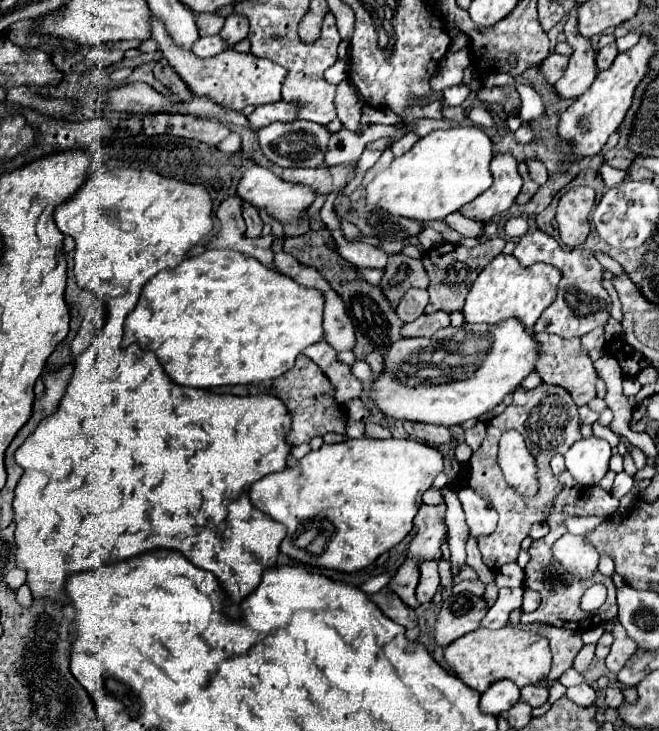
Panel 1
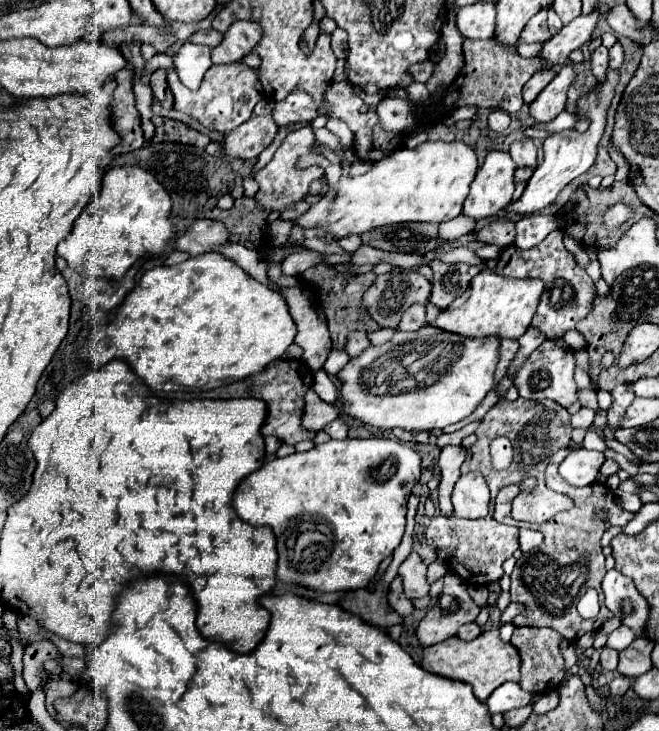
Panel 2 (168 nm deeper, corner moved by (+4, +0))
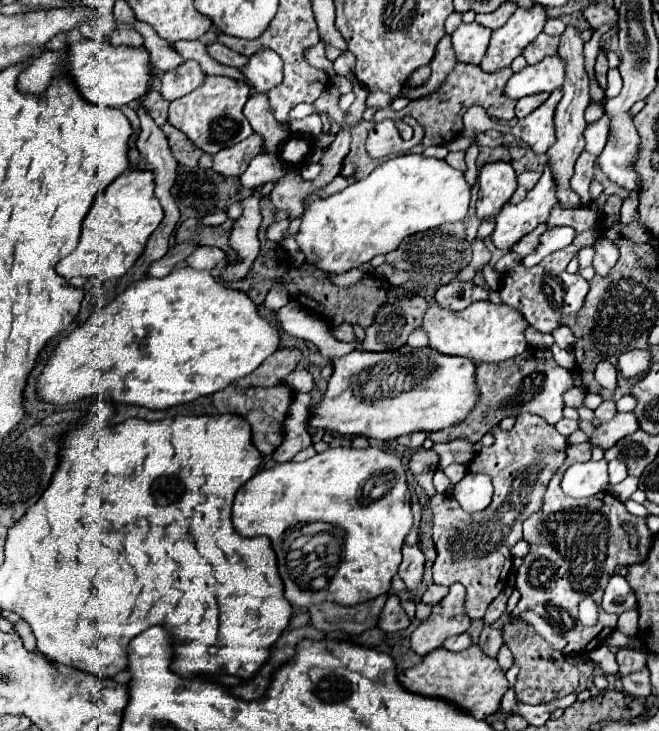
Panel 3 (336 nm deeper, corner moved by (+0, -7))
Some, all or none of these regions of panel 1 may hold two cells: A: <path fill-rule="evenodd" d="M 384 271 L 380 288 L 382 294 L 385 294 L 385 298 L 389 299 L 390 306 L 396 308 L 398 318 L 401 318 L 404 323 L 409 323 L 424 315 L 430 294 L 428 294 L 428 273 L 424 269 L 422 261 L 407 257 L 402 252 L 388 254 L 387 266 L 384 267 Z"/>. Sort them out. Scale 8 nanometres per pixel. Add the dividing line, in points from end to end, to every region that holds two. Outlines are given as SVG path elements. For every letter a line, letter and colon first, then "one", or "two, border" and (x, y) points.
A: two, border (427, 290), (416, 285), (411, 286), (402, 295), (396, 307)

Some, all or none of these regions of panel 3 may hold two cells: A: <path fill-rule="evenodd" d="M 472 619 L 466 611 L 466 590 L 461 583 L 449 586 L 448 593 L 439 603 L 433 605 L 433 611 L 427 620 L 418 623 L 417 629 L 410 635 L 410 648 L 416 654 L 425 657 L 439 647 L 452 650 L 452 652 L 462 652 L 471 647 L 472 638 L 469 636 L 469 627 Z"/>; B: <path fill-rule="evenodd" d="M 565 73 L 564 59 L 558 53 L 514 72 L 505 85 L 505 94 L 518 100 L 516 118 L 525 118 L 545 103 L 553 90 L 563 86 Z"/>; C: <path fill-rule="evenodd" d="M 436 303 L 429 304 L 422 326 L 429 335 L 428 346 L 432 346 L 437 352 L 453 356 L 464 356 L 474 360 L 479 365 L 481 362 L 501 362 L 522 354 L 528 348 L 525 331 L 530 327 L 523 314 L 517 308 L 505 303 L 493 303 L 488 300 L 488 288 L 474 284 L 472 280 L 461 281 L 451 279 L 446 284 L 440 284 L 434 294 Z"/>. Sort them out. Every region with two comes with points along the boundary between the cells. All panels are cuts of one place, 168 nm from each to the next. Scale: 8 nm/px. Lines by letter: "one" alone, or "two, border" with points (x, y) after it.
A: two, border (466, 632), (463, 631), (452, 635), (442, 646)
B: two, border (549, 93), (541, 91), (524, 95), (517, 99)
C: two, border (487, 300), (476, 299), (459, 310), (447, 309), (436, 302)

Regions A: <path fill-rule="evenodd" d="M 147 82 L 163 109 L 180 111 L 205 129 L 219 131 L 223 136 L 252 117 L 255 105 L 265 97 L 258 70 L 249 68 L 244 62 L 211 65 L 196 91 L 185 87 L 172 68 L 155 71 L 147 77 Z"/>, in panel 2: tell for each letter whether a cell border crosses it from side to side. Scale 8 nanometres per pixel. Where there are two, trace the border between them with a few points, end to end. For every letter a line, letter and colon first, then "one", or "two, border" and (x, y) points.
A: two, border (166, 71), (166, 82), (173, 98), (172, 107)

